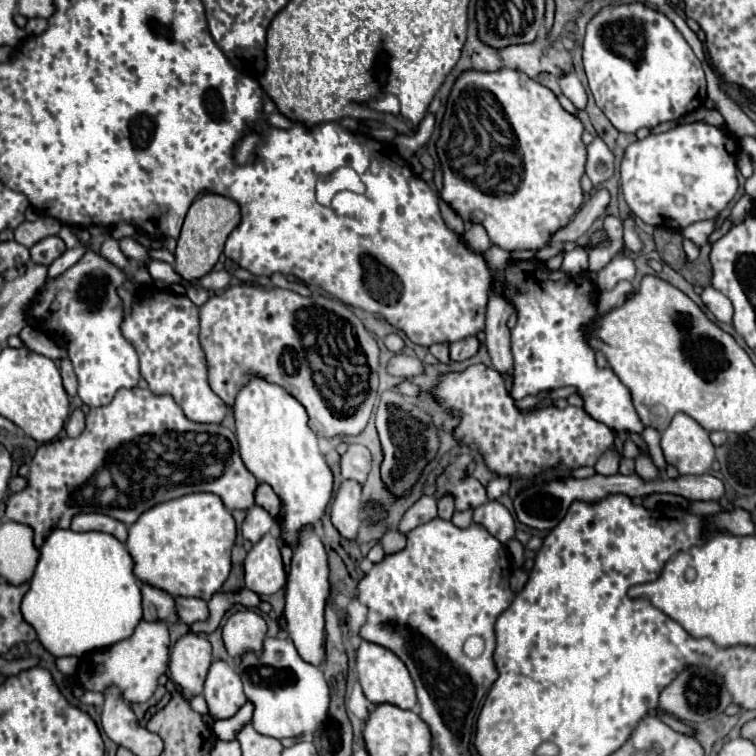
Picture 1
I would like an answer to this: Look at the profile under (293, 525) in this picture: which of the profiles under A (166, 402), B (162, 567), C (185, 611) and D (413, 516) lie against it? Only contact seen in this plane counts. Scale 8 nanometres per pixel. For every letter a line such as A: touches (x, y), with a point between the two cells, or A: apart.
A: touches (242, 460)
B: apart
C: apart
D: apart

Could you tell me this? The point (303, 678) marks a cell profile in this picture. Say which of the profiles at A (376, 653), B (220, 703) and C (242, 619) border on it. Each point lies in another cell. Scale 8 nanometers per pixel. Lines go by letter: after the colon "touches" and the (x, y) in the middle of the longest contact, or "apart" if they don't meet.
A: apart
B: touches (241, 682)
C: touches (251, 651)

